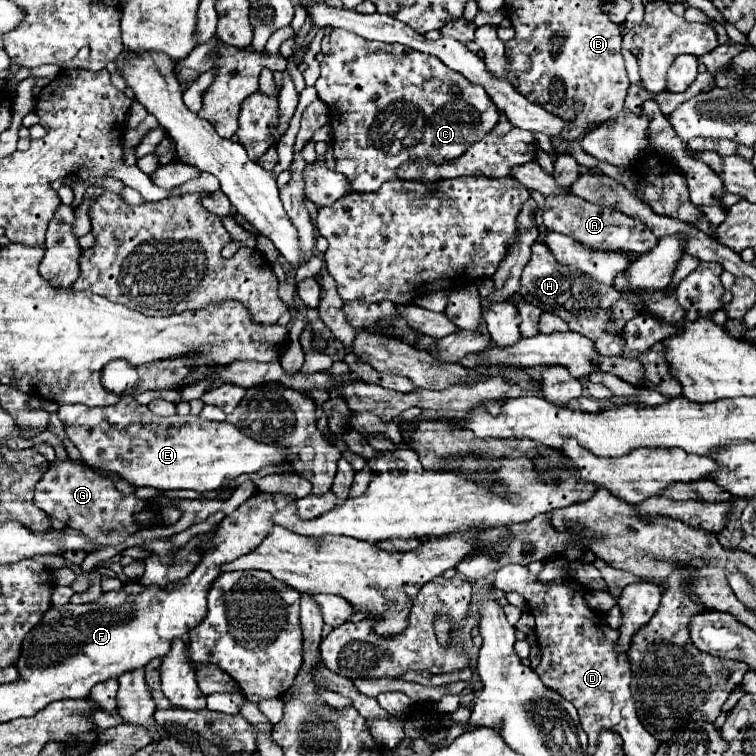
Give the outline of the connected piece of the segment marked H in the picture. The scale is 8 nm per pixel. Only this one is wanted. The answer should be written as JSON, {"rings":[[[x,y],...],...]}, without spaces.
{"rings":[[[536,241],[532,245],[532,259],[524,267],[520,293],[526,297],[528,303],[540,307],[546,313],[562,317],[570,325],[572,331],[578,331],[578,333],[594,339],[596,347],[602,355],[620,355],[622,353],[622,347],[624,347],[622,335],[614,337],[614,335],[604,333],[608,311],[610,311],[612,303],[620,297],[620,293],[614,287],[606,287],[606,285],[592,281],[590,277],[586,277],[584,273],[578,273],[576,269],[558,265],[558,261],[554,259],[554,255],[550,253],[550,249],[544,243]]]}

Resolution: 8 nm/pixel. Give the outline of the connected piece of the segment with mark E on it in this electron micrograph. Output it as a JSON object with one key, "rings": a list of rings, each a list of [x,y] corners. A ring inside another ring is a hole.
{"rings":[[[122,395],[116,405],[108,407],[86,407],[86,405],[62,405],[58,403],[58,417],[64,421],[68,439],[78,447],[82,461],[94,469],[114,471],[134,487],[154,487],[154,489],[194,489],[198,493],[220,489],[224,481],[236,479],[240,475],[252,475],[268,465],[282,465],[288,461],[288,449],[280,445],[266,445],[252,437],[246,437],[236,425],[228,421],[204,421],[194,415],[172,415],[158,417],[150,413],[148,407],[138,405],[134,397]]]}

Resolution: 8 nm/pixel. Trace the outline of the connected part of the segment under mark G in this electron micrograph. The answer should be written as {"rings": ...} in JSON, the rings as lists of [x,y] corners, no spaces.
{"rings":[[[56,459],[46,477],[36,485],[34,503],[40,507],[48,517],[56,517],[66,523],[70,529],[76,529],[90,539],[100,543],[100,546],[121,544],[125,537],[138,531],[136,523],[132,521],[132,513],[148,509],[148,503],[138,499],[136,495],[120,495],[110,479],[96,477],[96,473],[82,463],[72,459]]]}

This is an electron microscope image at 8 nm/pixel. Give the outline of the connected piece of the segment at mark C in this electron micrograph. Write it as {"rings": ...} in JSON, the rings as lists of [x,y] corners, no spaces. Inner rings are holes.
{"rings":[[[334,29],[330,33],[330,53],[320,63],[320,71],[316,91],[330,107],[336,171],[344,173],[358,193],[376,191],[382,183],[396,181],[396,171],[404,163],[432,161],[442,165],[444,161],[458,159],[470,145],[488,135],[500,117],[482,87],[454,73],[436,57],[404,45],[368,41],[346,29]]]}

